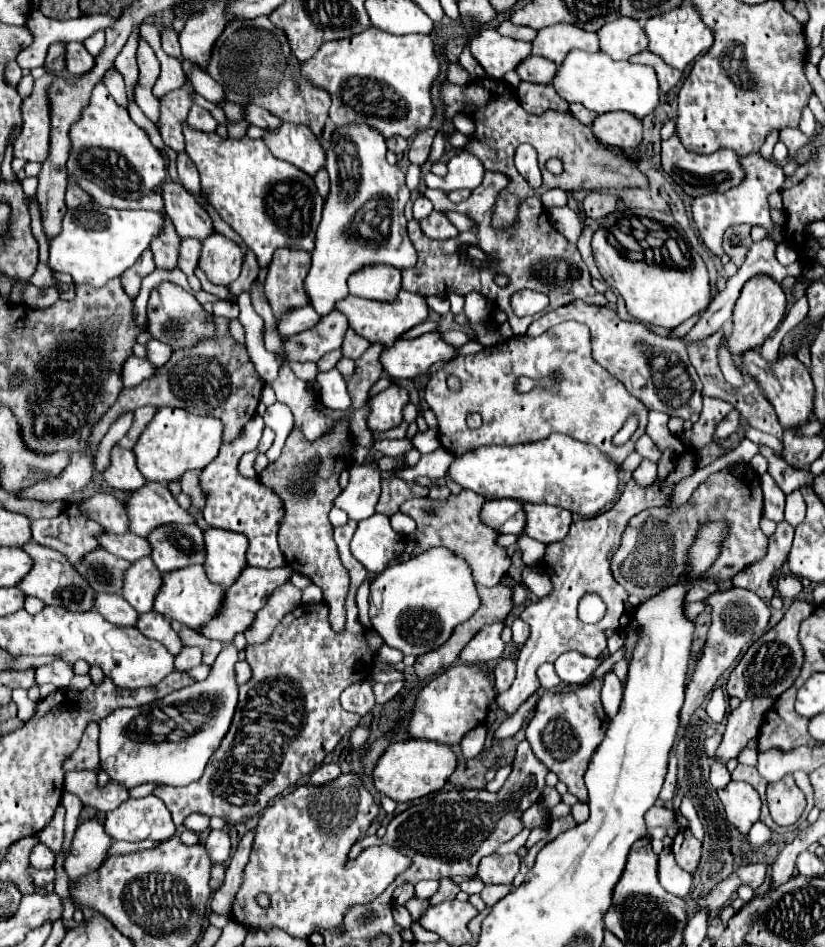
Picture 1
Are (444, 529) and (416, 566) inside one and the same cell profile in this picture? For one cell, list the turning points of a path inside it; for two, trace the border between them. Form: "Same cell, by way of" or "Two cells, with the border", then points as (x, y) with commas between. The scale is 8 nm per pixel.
Two cells, with the border (416, 553), (424, 552), (434, 547), (445, 547), (454, 555), (466, 560), (476, 584)

